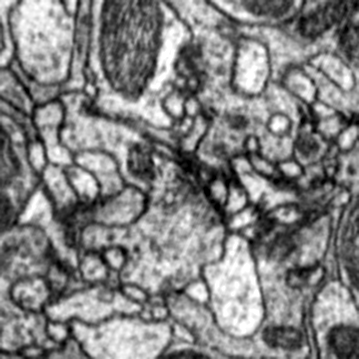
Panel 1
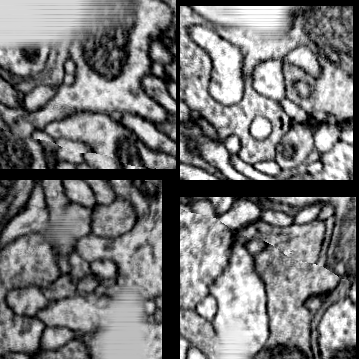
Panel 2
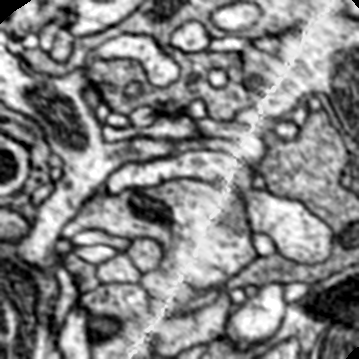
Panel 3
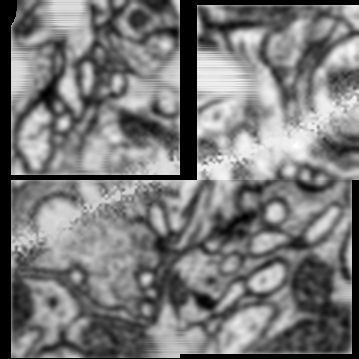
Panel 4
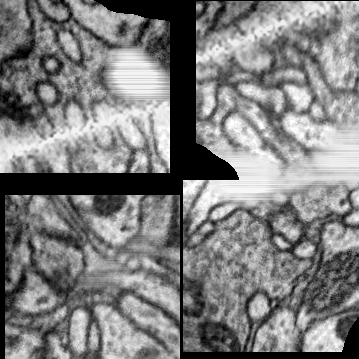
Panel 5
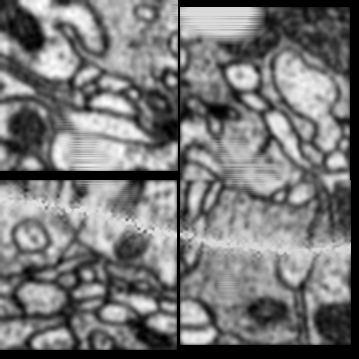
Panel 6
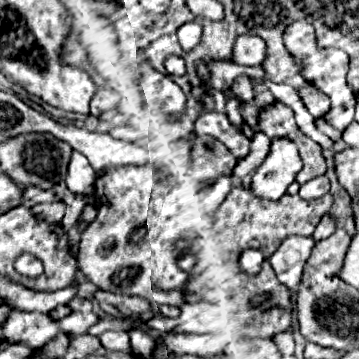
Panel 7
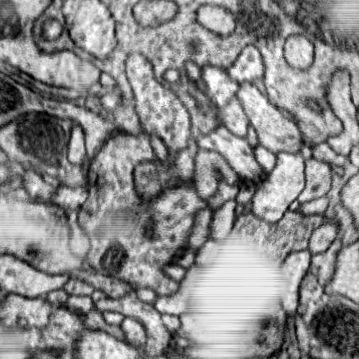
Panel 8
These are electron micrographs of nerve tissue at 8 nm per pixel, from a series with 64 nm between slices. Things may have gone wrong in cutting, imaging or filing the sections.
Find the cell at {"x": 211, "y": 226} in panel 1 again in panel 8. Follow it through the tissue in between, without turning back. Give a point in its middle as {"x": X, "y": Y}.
{"x": 113, "y": 218}

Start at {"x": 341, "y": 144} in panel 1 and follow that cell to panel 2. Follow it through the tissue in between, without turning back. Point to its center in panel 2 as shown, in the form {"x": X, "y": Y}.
{"x": 328, "y": 135}

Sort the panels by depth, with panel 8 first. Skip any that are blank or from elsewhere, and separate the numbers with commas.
8, 7, 6, 5, 4, 3, 2, 1

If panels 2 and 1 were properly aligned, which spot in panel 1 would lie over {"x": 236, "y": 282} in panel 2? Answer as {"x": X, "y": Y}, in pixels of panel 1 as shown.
{"x": 227, "y": 266}

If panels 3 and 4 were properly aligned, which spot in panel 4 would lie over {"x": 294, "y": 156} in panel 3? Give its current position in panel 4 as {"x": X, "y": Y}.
{"x": 126, "y": 262}

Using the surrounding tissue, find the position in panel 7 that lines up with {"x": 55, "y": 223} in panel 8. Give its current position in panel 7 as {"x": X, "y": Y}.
{"x": 55, "y": 239}

